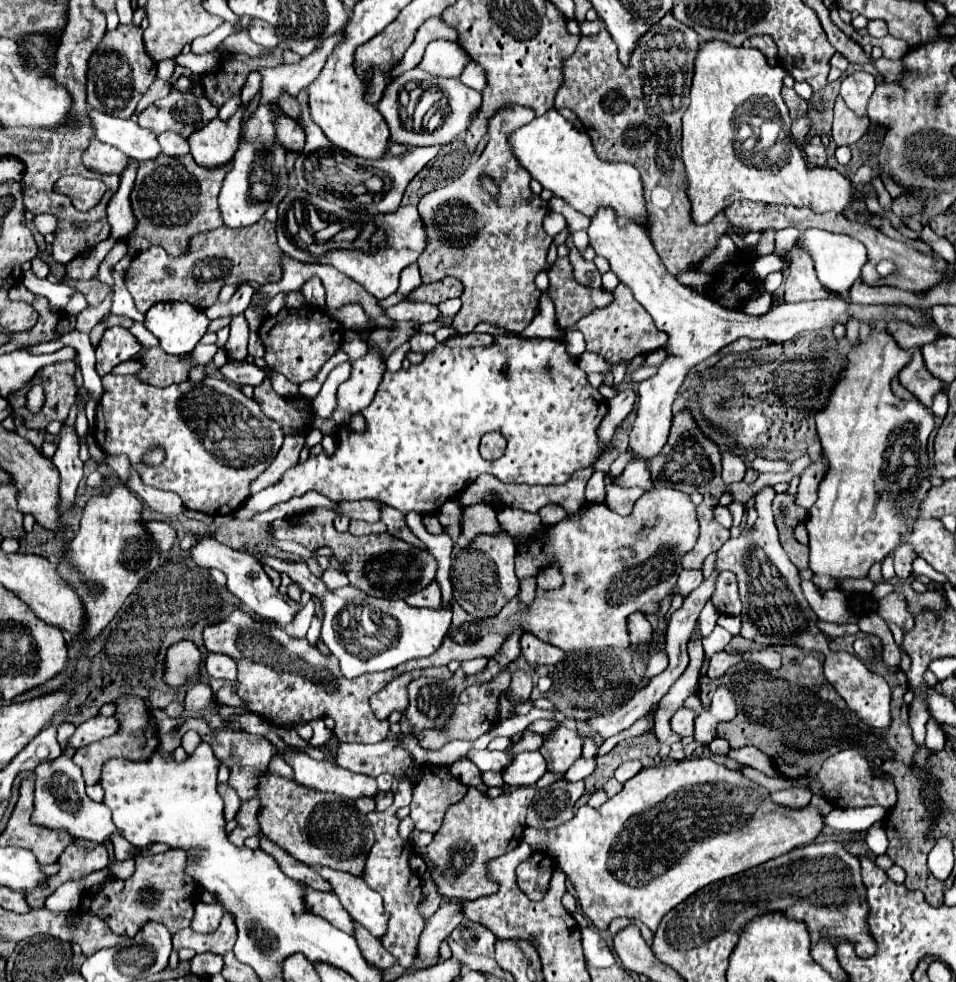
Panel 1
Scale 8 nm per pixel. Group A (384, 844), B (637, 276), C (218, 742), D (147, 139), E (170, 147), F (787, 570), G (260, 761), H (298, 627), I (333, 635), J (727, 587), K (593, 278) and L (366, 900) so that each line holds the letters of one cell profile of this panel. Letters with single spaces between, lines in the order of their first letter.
A
B
C G
D
E
F
H
I
J
K
L

